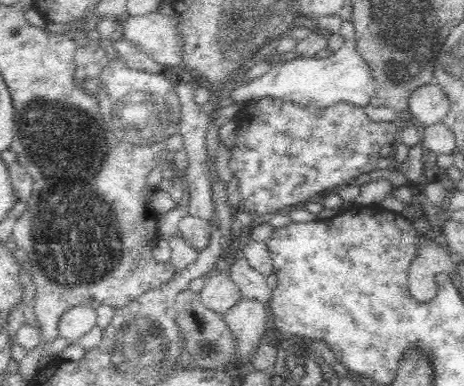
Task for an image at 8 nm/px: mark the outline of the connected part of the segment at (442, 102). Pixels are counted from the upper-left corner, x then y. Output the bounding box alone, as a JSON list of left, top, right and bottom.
[406,85,448,127]

